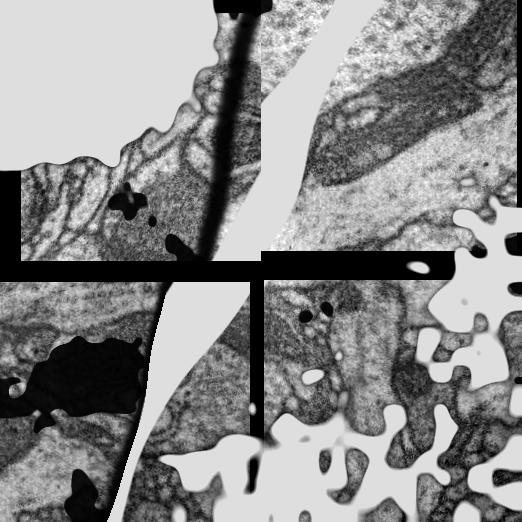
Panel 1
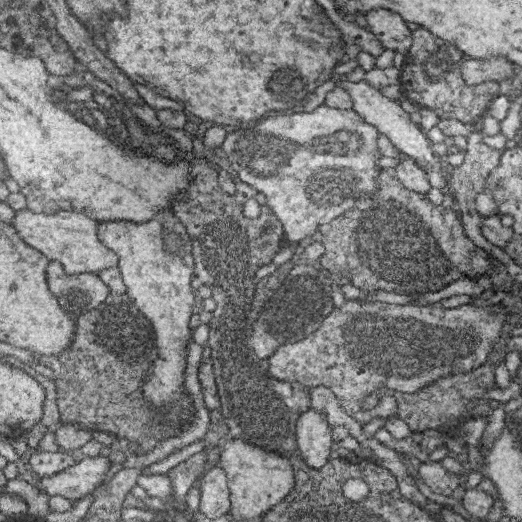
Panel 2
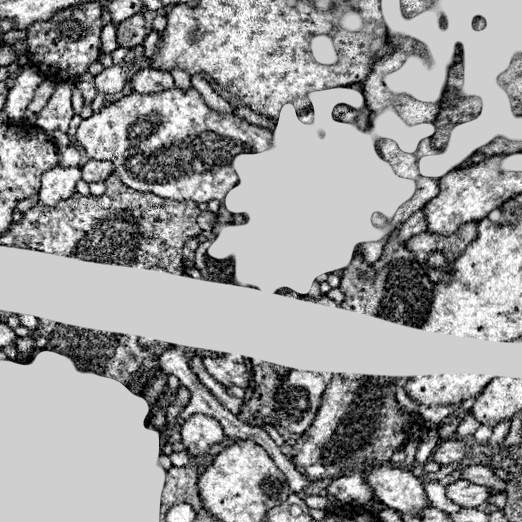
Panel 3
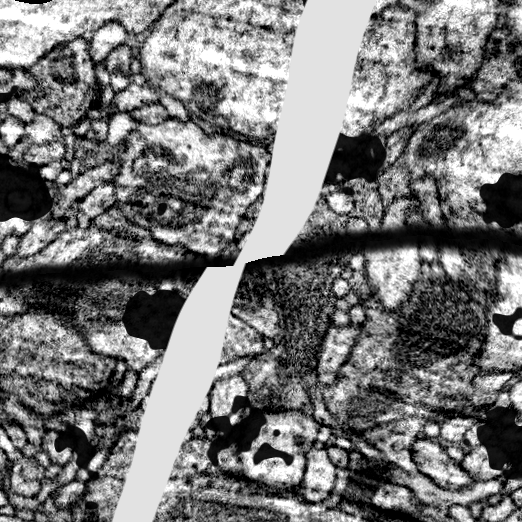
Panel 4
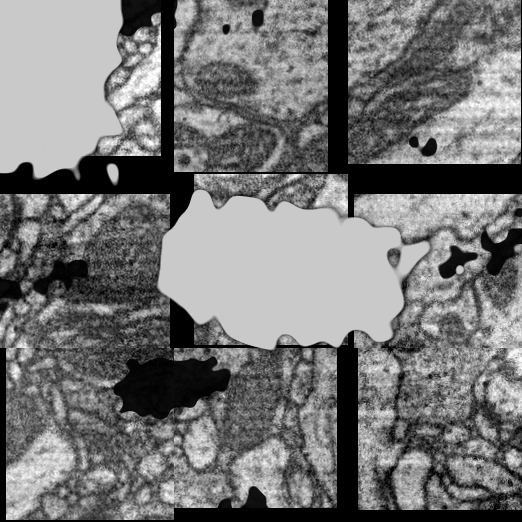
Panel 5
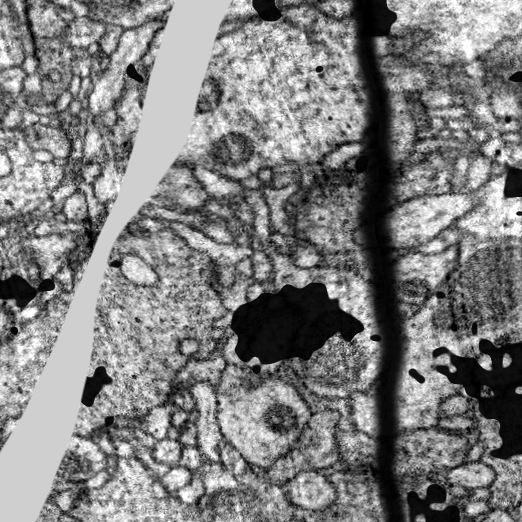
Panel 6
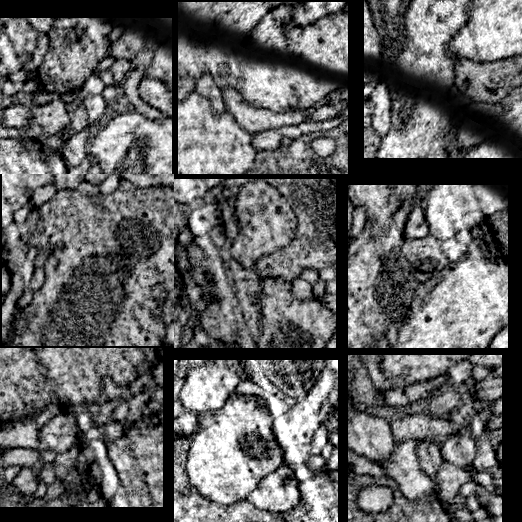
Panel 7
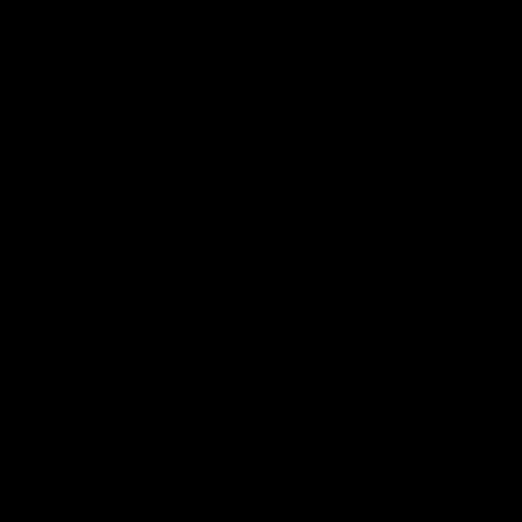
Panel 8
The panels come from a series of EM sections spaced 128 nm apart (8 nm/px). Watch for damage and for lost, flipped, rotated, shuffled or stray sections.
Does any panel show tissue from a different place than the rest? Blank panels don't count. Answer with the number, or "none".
none

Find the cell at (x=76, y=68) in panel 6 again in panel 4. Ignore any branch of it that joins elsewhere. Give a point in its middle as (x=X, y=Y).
(x=119, y=61)

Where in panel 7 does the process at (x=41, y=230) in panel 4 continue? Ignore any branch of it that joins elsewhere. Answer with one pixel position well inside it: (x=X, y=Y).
(x=69, y=174)

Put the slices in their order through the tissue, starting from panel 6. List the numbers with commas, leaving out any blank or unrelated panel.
6, 7, 3, 4, 2, 5, 1

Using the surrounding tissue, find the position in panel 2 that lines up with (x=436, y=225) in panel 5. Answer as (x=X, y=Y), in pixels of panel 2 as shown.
(x=90, y=206)

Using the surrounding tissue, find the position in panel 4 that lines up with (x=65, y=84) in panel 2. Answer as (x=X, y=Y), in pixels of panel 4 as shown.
(x=474, y=111)

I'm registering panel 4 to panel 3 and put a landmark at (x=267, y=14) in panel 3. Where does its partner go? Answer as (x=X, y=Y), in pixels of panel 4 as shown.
(x=234, y=35)

